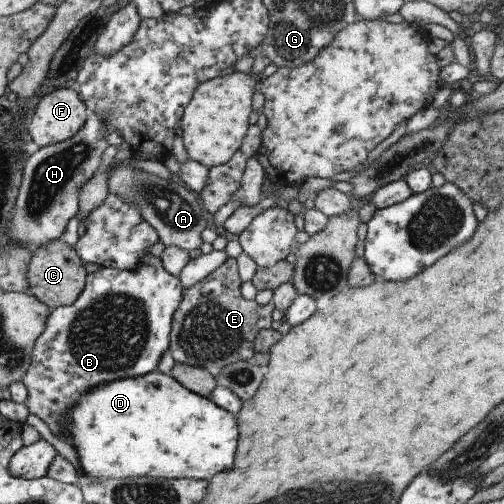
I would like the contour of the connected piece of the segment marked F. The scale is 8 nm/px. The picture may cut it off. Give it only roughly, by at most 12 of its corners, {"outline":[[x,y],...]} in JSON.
{"outline":[[76,86],[44,91],[28,134],[40,148],[73,138],[91,110]]}

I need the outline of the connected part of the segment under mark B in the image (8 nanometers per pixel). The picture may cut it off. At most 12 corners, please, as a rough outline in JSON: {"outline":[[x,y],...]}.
{"outline":[[150,253],[52,310],[24,404],[56,437],[82,394],[157,369],[182,280]]}

